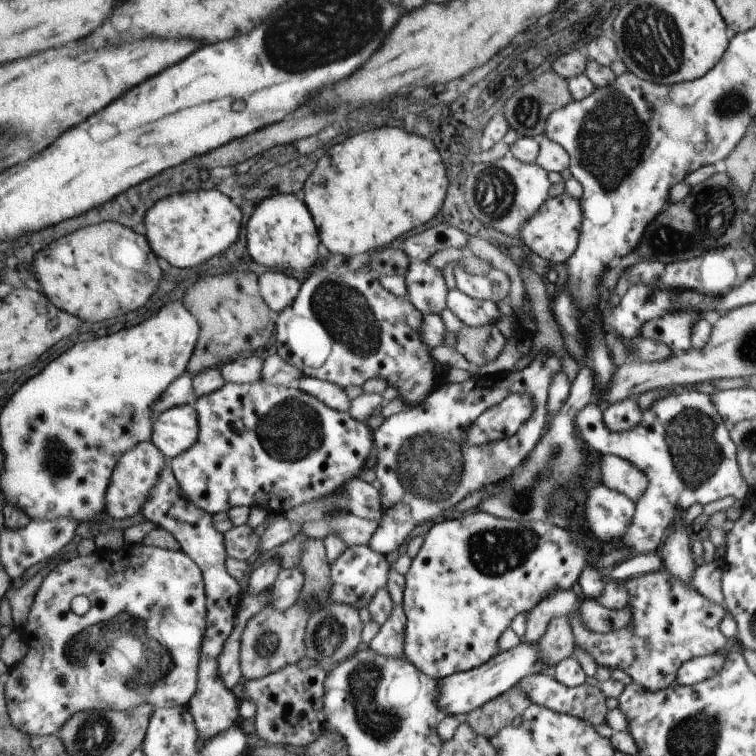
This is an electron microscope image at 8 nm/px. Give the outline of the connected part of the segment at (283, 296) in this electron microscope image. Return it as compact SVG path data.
M282 271L265 272L258 278L260 294L273 315L279 315L297 299L301 282Z

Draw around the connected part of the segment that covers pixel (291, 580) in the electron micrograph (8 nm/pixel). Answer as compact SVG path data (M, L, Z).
M301 565L291 570L283 569L272 589L274 605L280 611L293 607L299 600L303 586L304 573L301 570Z

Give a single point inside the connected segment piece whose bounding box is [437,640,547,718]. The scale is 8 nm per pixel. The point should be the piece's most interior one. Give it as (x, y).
(460, 693)

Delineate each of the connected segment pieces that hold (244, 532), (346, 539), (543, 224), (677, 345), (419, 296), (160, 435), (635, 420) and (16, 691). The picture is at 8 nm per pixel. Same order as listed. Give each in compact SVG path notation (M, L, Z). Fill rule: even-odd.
M233 526L224 534L224 540L228 557L250 562L259 553L260 537L251 526Z
M341 513L321 521L308 521L301 525L301 533L311 539L337 536L345 547L367 545L379 521L358 518L350 513Z
M565 192L549 197L529 222L521 226L518 239L533 253L549 264L563 263L575 251L580 234L582 215L578 200L574 200Z
M675 310L660 318L645 321L639 336L661 342L671 355L686 353L686 350L692 347L691 329L695 320L695 313Z
M411 261L404 275L407 300L425 315L439 315L447 306L448 290L441 270L425 261Z
M193 404L159 414L153 439L165 457L173 460L190 450L200 438L200 416Z
M628 397L603 408L602 423L609 431L627 431L640 422L635 397Z
M142 543L126 545L130 547L117 552L96 551L88 556L80 556L76 553L63 558L57 566L50 567L44 572L43 586L36 594L31 615L26 625L25 643L29 646L27 656L9 671L7 682L5 682L5 698L7 698L7 710L9 710L11 724L28 736L58 735L72 716L81 711L110 709L130 712L141 709L145 705L150 705L155 709L185 707L196 696L200 682L204 635L208 629L208 599L206 598L204 572L182 550L175 552L175 550L145 546ZM75 595L85 595L91 603L90 610L83 616L77 616L71 610L71 602L73 602Z

